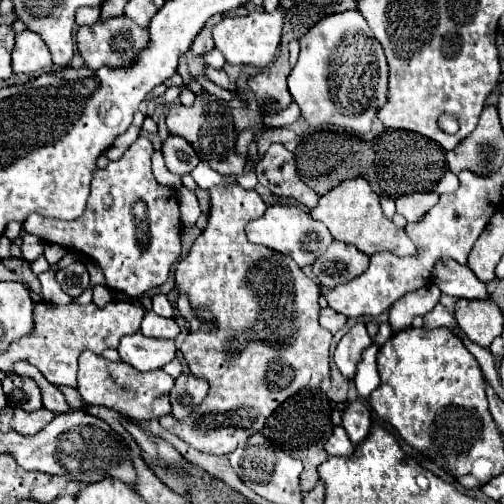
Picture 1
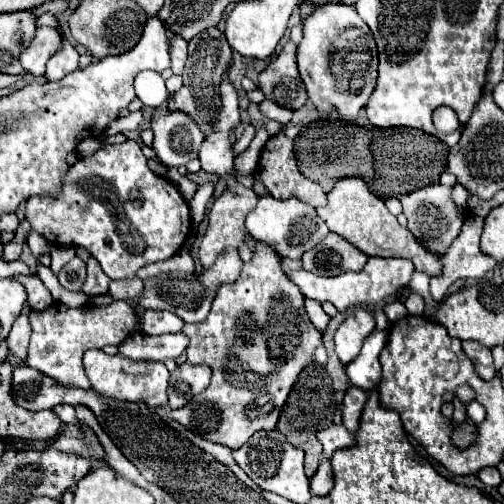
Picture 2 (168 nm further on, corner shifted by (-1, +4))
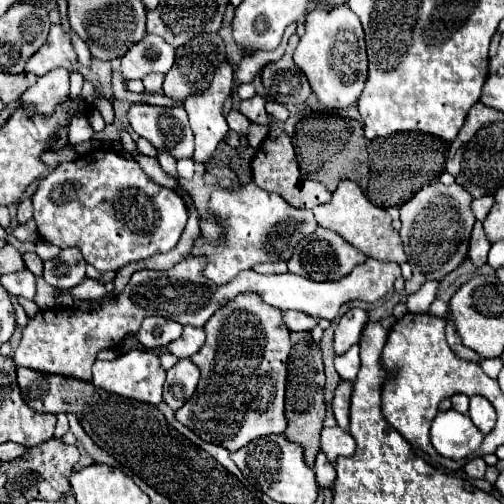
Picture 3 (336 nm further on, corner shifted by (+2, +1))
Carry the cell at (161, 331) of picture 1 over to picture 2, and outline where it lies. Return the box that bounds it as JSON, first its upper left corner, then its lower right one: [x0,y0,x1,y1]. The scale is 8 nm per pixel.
[141,310,183,336]

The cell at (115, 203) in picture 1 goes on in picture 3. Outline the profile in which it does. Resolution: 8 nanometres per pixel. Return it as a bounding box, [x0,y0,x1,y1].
[32,149,188,273]

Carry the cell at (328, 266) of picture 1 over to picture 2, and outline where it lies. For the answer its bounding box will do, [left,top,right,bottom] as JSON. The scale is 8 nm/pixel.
[301,232,367,276]

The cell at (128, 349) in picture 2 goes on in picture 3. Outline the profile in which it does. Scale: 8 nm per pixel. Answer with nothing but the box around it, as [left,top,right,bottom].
[168,327,204,359]

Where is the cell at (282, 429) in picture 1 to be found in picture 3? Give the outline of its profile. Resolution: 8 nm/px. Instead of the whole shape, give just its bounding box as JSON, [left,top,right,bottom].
[284,341,326,467]

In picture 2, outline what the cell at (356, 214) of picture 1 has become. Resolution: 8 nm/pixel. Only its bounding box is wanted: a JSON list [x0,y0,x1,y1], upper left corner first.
[317,178,441,274]

